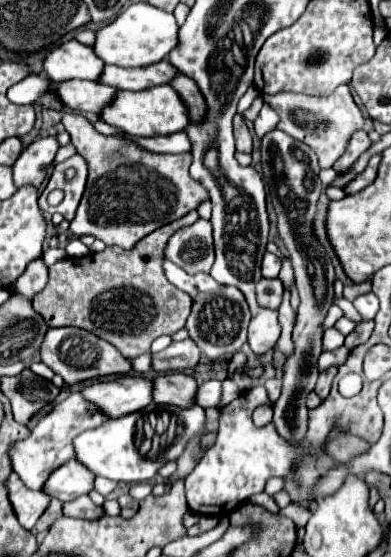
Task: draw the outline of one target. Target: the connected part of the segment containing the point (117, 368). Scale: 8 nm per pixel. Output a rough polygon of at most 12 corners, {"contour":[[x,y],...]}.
{"contour":[[77,327],[49,329],[41,361],[75,385],[131,373],[107,341]]}

